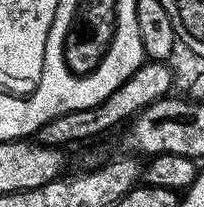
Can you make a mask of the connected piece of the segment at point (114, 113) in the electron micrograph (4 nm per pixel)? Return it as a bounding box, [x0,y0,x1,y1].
[35,60,174,148]

